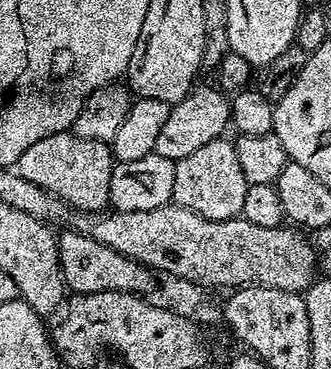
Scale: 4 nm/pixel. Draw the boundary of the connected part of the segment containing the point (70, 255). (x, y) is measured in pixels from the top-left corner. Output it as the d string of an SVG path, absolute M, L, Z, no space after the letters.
M62 230L57 238L60 267L66 288L74 294L87 292L119 291L149 295L155 287L156 274L153 269L134 259L95 241L78 231Z

